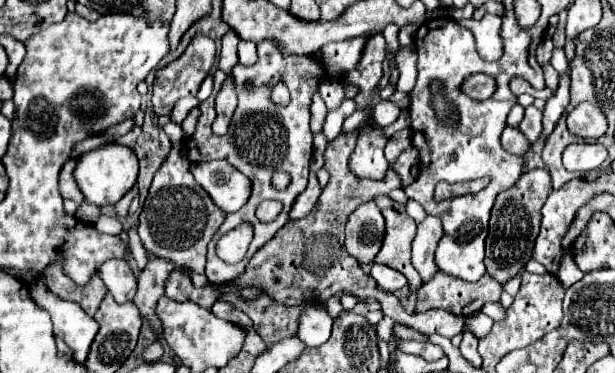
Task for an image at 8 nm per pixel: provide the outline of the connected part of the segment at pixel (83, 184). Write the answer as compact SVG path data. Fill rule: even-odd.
M110 143L110 145L104 145L104 147L98 147L94 151L84 153L78 159L74 177L76 177L76 183L78 183L78 187L84 193L88 203L94 203L98 207L114 205L134 187L134 183L138 179L138 159L130 147Z

